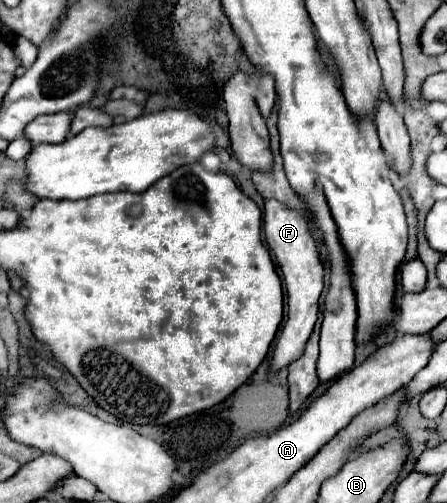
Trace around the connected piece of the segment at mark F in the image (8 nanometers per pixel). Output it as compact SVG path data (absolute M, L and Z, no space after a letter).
M267 199L263 229L265 229L265 241L283 271L287 295L289 295L289 319L283 325L283 331L275 345L273 361L271 361L271 371L279 371L303 355L305 343L313 333L317 311L319 311L319 297L323 291L323 263L319 259L317 241L311 235L309 217L305 213L297 213L275 199Z

